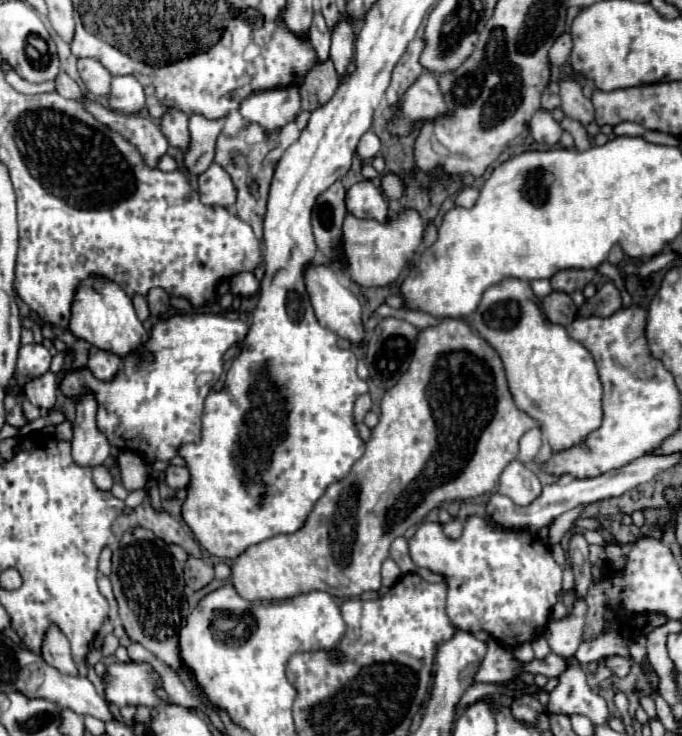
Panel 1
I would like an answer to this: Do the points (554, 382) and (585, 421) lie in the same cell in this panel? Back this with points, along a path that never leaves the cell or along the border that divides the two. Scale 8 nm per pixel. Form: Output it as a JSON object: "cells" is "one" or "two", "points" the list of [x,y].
{"cells":"one","points":[[583,421]]}

